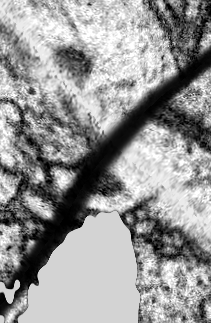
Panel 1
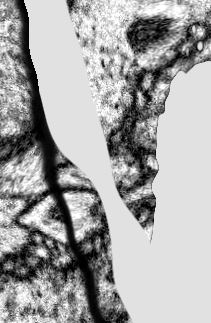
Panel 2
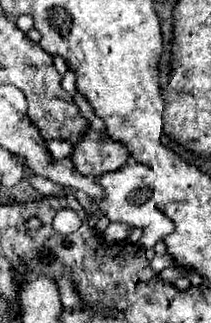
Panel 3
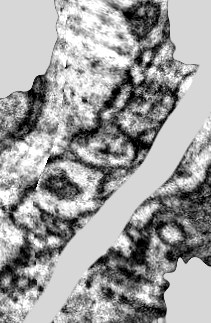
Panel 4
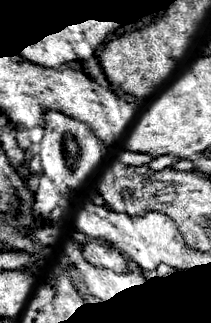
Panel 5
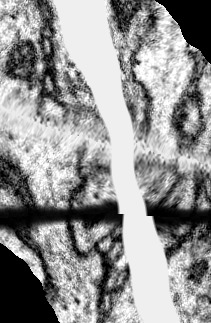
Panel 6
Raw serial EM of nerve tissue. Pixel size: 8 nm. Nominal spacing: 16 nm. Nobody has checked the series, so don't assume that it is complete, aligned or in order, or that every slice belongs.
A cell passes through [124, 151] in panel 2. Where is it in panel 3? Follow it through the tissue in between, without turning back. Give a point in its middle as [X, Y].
[94, 155]

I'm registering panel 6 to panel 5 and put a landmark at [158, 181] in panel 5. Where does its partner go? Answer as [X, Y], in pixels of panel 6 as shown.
[76, 99]

